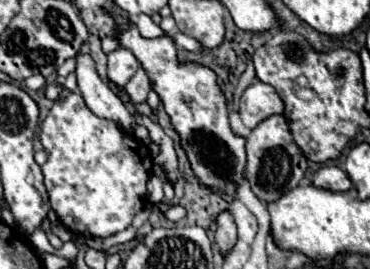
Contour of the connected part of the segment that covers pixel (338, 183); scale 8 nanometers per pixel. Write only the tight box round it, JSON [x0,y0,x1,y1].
[313,166,351,192]

